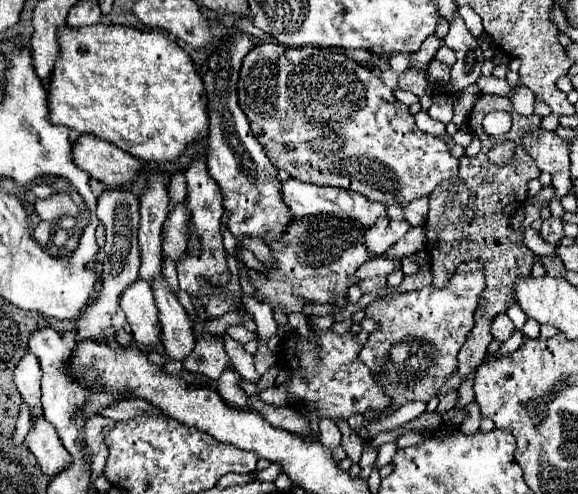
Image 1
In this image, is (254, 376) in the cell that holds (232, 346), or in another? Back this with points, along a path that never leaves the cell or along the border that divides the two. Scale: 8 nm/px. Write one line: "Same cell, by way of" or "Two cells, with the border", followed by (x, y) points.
Same cell, by way of (241, 361)

